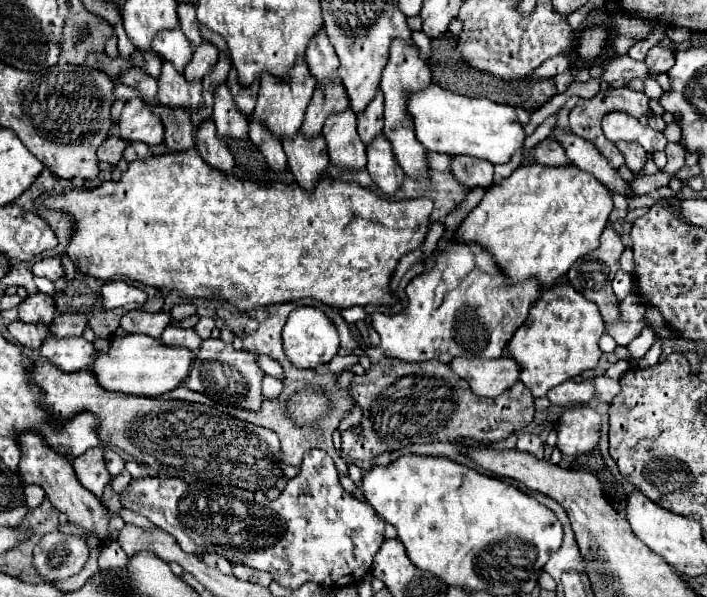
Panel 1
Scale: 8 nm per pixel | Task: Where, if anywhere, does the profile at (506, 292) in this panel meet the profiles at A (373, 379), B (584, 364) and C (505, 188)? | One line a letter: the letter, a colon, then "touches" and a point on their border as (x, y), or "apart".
A: touches (411, 362)
B: touches (522, 322)
C: touches (498, 264)

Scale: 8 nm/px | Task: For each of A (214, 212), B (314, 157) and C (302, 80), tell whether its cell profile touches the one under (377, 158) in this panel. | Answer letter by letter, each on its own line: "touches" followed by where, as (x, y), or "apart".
A: touches (385, 195)
B: apart
C: apart

